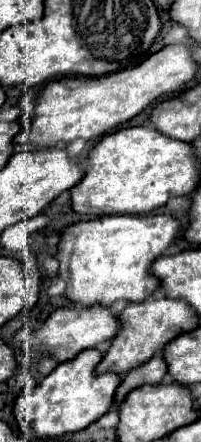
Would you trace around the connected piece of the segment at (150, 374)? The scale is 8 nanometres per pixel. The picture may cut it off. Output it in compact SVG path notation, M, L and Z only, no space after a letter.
M162 354L152 356L146 364L130 370L130 372L124 376L122 384L118 386L118 392L116 392L112 410L118 410L118 408L122 406L124 398L128 396L128 392L132 392L134 388L144 386L144 384L158 384L158 382L166 376L166 372L168 372L168 364L166 364L166 360L164 360Z

